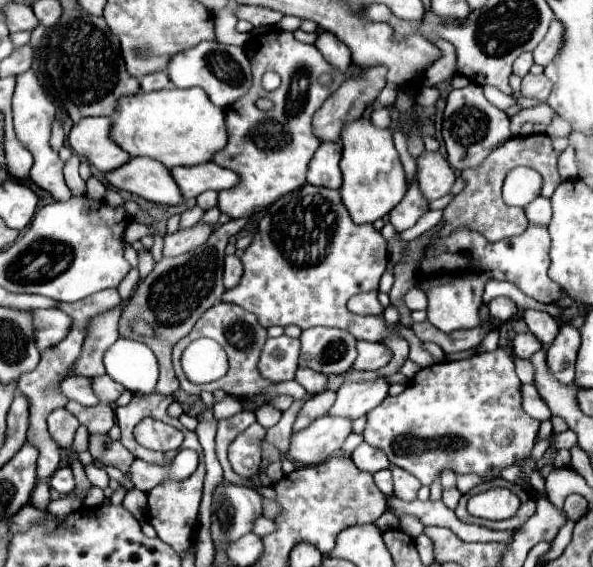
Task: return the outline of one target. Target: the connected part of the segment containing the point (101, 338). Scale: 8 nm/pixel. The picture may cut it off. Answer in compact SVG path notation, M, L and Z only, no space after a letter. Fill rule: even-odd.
M115 306L113 310L101 312L99 316L93 316L93 320L89 320L81 356L67 372L67 378L69 376L93 378L106 373L103 368L103 354L119 338L119 332L117 332L119 314L121 314L121 306Z

